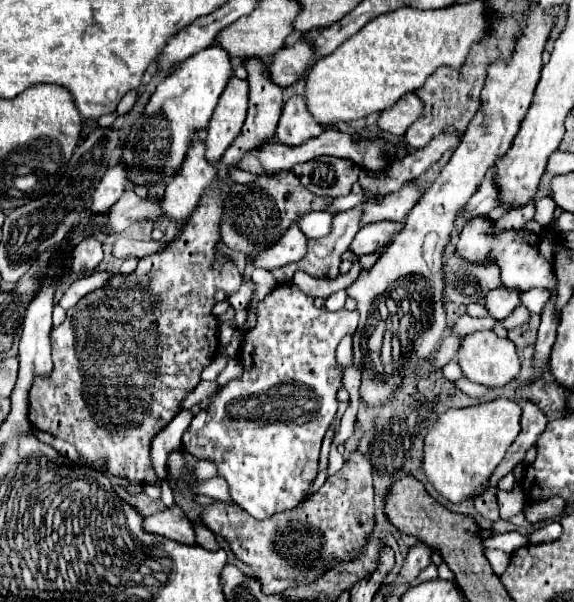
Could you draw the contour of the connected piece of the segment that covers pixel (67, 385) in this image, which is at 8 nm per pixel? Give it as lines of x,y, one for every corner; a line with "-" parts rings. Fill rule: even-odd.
245,57
241,59
241,65
249,73
249,113
245,129
217,163
217,189
201,201
197,213
193,213
193,221
185,225
179,237
165,251
143,257
133,273
115,275
105,289
85,295
77,305
67,309
65,321
51,329
53,373
47,379
33,381
33,389
29,391
29,421
37,431
69,441
87,463
105,459
105,473
135,483
161,483
151,461
151,441
181,411
183,399
195,389
201,381
201,371
217,355
219,319
213,315
215,291
237,291
241,287
241,277
235,267
213,267
213,253
215,243
219,241
219,225
225,205
221,183
227,177
227,167
237,165
245,151
251,151
253,145
275,135
283,107
283,89
271,81
265,61
259,57

